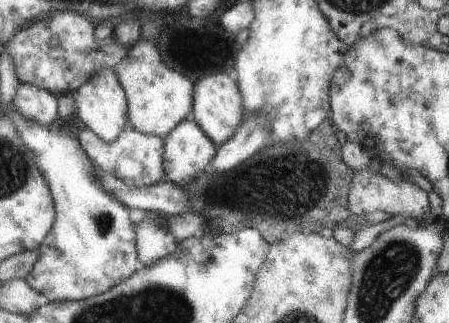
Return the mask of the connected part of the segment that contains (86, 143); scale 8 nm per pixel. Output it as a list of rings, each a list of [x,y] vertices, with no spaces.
[[[127,126],[110,143],[103,142],[89,129],[77,132],[76,139],[83,152],[101,173],[116,176],[130,187],[154,185],[165,174],[163,168],[164,138],[160,136],[145,134],[135,130],[131,126]]]

